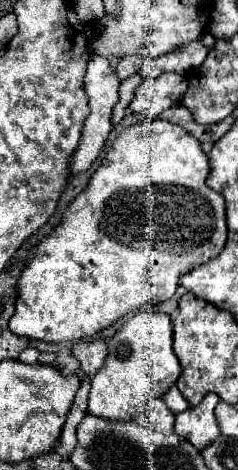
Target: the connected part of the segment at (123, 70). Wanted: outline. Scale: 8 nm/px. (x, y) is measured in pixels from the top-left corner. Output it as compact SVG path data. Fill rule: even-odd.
M129 55L129 57L123 57L123 59L121 59L121 63L119 63L119 67L117 67L117 75L119 75L121 79L127 79L127 77L131 77L133 73L137 73L141 67L143 67L143 57L139 57L139 55Z

